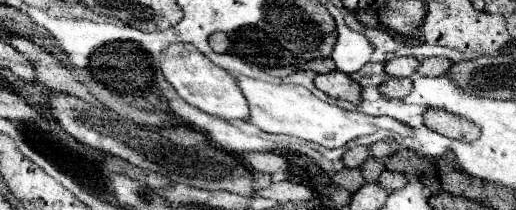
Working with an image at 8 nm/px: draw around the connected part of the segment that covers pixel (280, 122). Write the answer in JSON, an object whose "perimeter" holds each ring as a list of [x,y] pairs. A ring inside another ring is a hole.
{"perimeter":[[[242,75],[236,77],[236,83],[240,83],[240,89],[250,107],[248,123],[256,125],[258,129],[262,129],[266,133],[284,133],[284,135],[300,137],[306,141],[320,143],[322,147],[328,147],[328,149],[344,147],[348,141],[362,137],[362,135],[370,135],[378,129],[388,129],[388,131],[394,131],[400,135],[410,135],[408,125],[404,125],[396,119],[370,117],[370,115],[362,115],[362,113],[344,111],[336,105],[328,105],[328,103],[320,101],[302,85],[276,85],[276,83],[266,83],[266,81],[258,81],[258,79],[242,77]]]}

